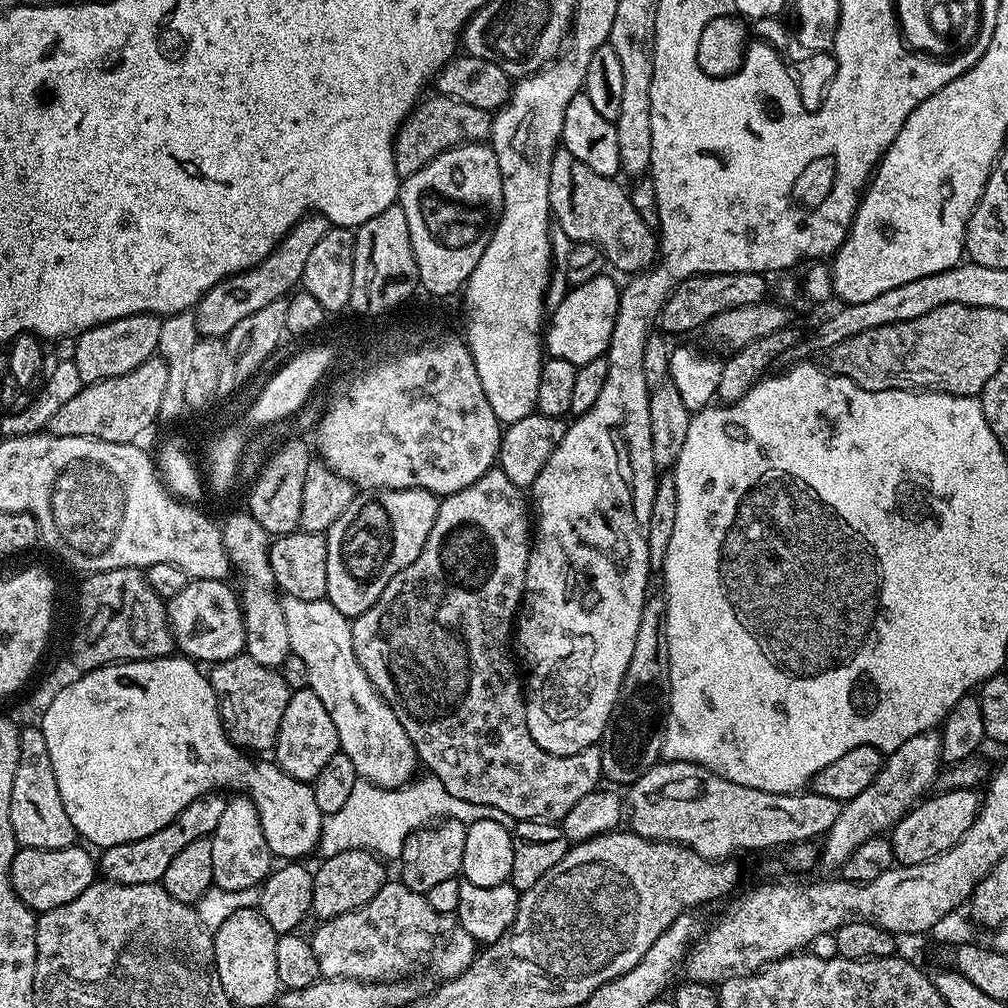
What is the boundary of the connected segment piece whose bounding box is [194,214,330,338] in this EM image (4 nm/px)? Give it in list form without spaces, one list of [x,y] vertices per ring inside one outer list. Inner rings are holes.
[[[309,214],[303,216],[295,226],[282,238],[280,245],[270,253],[262,262],[252,268],[227,276],[218,282],[205,294],[195,306],[196,328],[201,337],[223,338],[238,326],[238,322],[250,318],[262,306],[270,302],[285,299],[300,284],[302,269],[306,267],[308,255],[314,251],[314,245],[326,234],[329,227],[328,219],[324,216]]]

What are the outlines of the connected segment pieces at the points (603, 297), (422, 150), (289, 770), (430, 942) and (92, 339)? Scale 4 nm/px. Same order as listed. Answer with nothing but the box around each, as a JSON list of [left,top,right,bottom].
[[542,274,621,366],[392,94,493,178],[274,688,340,782],[310,882,478,982],[70,312,162,385]]

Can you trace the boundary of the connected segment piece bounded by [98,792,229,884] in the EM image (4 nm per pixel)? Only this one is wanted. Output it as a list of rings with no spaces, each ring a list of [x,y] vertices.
[[[208,792],[202,798],[190,802],[174,822],[162,826],[154,834],[146,838],[138,838],[134,842],[122,842],[118,846],[103,849],[98,856],[98,872],[109,884],[158,884],[161,883],[169,868],[170,862],[181,850],[190,846],[190,842],[198,842],[203,836],[211,837],[218,826],[222,814],[226,810],[229,797],[220,792]]]

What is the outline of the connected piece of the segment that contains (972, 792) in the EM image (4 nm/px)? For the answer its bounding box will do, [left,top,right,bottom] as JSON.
[890,788,982,865]

